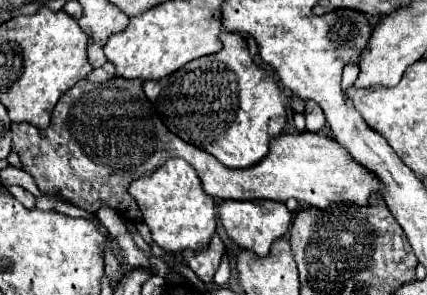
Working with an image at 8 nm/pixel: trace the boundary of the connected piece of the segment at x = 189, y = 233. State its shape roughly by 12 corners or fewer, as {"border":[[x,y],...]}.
{"border":[[182,158],[130,184],[152,240],[204,250],[214,198]]}

